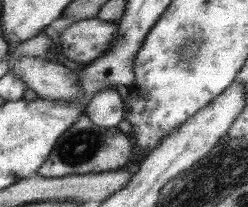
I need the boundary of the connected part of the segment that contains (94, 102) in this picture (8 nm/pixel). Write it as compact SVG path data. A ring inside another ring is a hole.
M103 89L88 102L85 114L99 126L115 128L126 120L125 106L125 100L117 89Z

